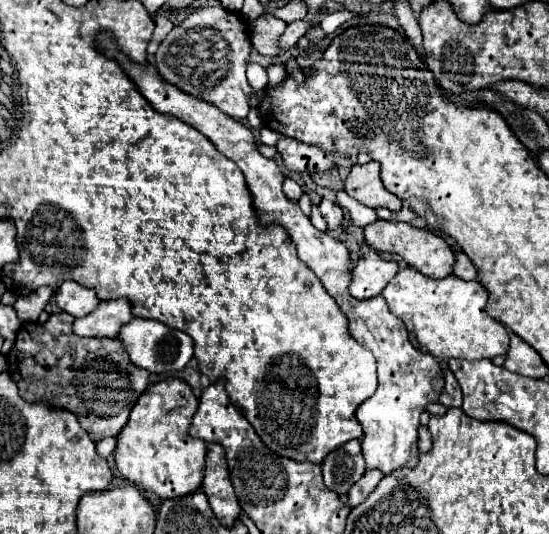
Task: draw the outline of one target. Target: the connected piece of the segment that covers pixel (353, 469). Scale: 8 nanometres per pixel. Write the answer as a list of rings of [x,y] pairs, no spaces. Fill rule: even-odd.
[[[350,440],[334,452],[330,452],[322,462],[322,474],[326,488],[338,494],[346,494],[352,488],[352,484],[356,484],[364,476],[360,440]]]

